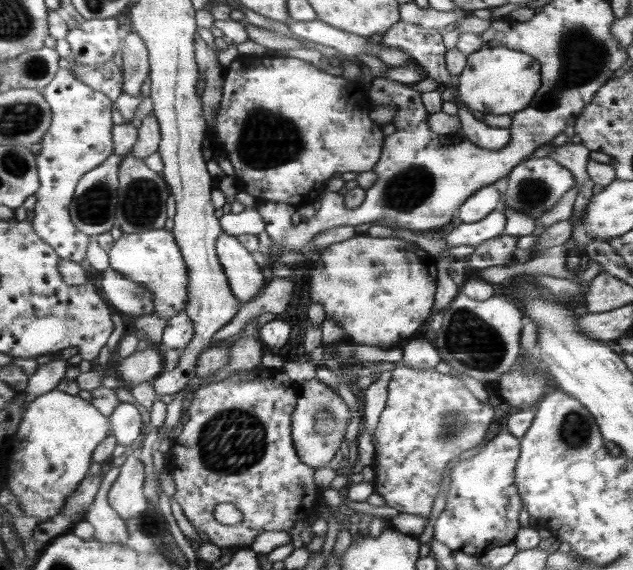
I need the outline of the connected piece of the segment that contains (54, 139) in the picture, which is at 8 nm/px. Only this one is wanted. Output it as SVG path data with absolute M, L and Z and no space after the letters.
M61 68L44 92L53 109L54 121L43 137L41 152L37 154L42 185L35 194L37 203L33 223L37 234L54 246L63 259L83 262L89 252L91 236L81 233L80 227L73 222L71 205L83 177L116 153L116 125L113 122L115 102L104 91L96 90L81 80L71 68Z

